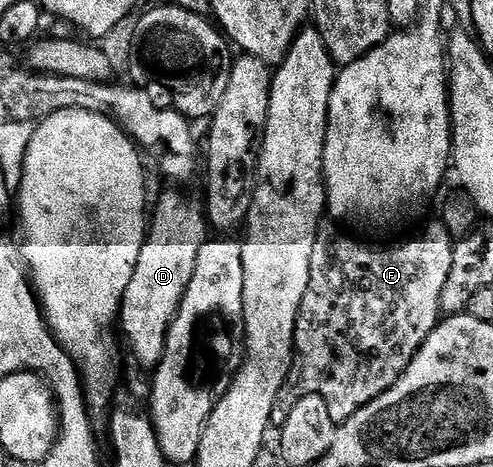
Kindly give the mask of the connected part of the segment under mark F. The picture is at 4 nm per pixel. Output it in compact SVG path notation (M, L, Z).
M332 220L321 221L316 227L314 252L310 256L310 284L306 288L306 296L302 296L302 308L296 321L292 373L276 398L276 416L287 415L298 400L317 394L326 400L332 419L338 424L345 422L399 380L422 348L426 336L430 336L436 323L441 321L442 288L446 284L446 276L450 276L454 245L454 239L443 221L436 220L433 226L426 227L421 238L412 238L389 250L363 246L340 234L339 228Z

